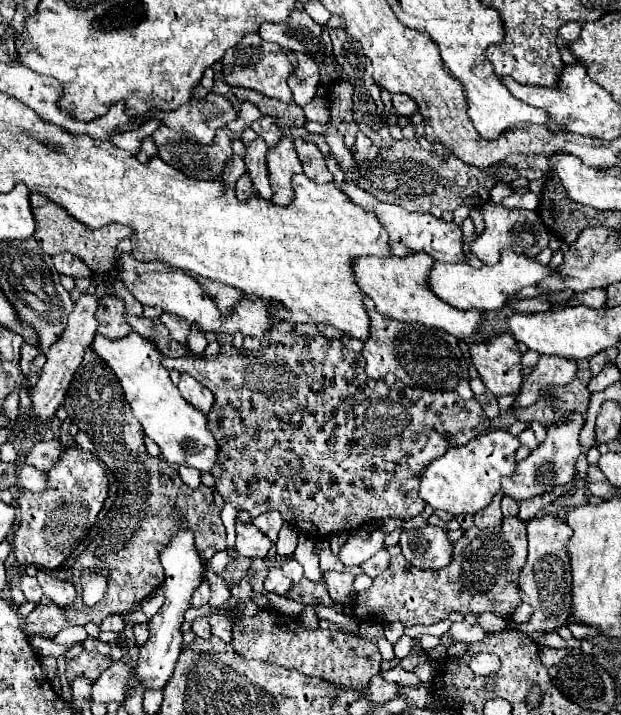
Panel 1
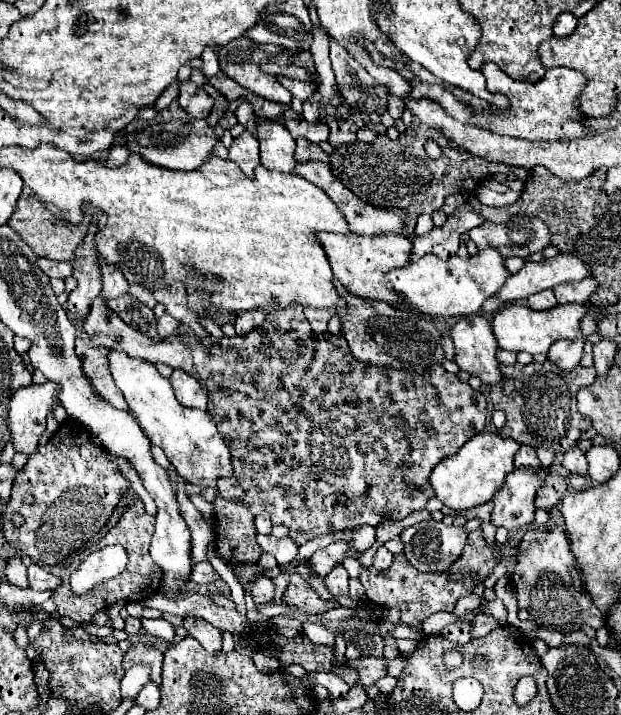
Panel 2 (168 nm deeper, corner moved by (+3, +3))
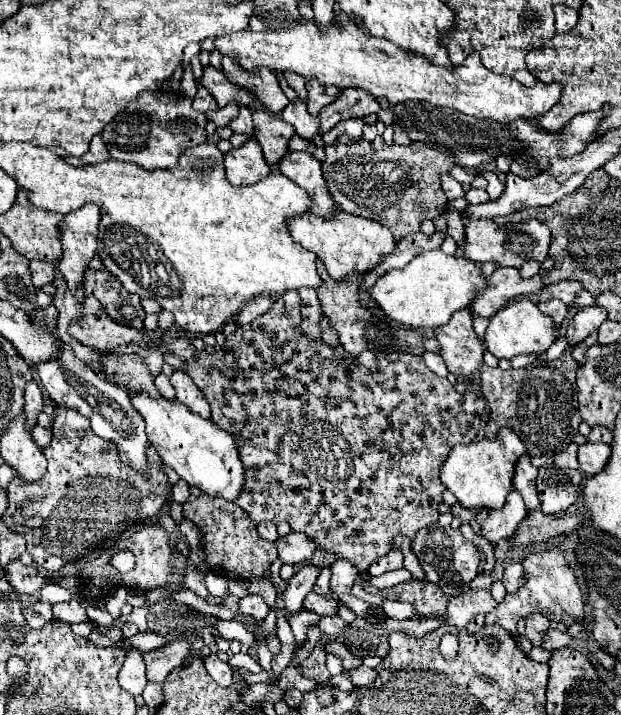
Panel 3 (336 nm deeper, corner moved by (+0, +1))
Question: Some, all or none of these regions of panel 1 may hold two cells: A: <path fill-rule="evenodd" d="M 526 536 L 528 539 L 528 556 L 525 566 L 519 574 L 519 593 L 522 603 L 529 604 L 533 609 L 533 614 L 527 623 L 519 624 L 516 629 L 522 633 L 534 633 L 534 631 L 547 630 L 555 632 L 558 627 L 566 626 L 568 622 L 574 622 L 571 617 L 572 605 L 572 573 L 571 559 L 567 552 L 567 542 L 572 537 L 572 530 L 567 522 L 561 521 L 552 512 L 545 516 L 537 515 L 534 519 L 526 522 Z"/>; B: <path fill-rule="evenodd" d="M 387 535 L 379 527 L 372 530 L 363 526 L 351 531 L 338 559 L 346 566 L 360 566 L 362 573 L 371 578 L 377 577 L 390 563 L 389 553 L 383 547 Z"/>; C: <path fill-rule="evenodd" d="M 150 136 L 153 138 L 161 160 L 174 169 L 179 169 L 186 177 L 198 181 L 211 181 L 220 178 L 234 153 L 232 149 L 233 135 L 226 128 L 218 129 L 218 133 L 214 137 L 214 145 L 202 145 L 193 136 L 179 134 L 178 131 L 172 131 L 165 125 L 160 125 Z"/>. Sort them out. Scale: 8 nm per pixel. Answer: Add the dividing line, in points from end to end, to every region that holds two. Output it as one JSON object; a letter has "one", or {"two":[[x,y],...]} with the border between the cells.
{"A":"one","B":{"two":[[383,549],[381,548],[359,565]]},"C":"one"}

